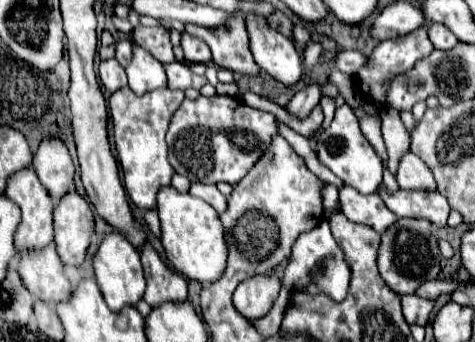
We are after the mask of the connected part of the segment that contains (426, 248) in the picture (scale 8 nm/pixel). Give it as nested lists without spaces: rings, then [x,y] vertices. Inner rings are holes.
[[[399,218],[393,226],[389,226],[389,230],[385,230],[385,236],[381,236],[377,264],[387,286],[399,296],[415,294],[421,282],[435,280],[441,272],[441,252],[437,236],[433,234],[433,224],[425,222],[425,218]]]

